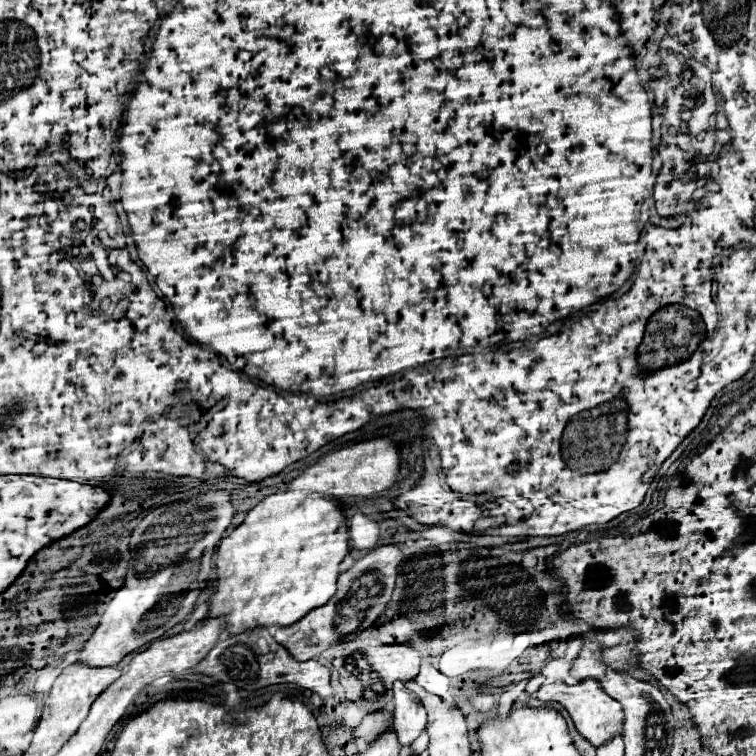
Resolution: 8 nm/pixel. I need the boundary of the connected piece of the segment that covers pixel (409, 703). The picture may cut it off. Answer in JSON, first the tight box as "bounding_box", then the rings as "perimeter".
{"bounding_box":[394,681,426,745],"perimeter":[[[402,681],[394,683],[394,729],[400,745],[412,745],[414,739],[426,727],[426,709],[422,703],[404,687]]]}

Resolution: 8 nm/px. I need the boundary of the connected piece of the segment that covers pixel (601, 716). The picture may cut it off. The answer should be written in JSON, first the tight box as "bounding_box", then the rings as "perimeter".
{"bounding_box":[536,679,624,747],"perimeter":[[[584,679],[576,685],[566,685],[566,683],[552,683],[552,685],[544,685],[538,689],[536,697],[542,703],[560,703],[568,715],[572,717],[578,733],[588,739],[594,747],[598,747],[600,743],[608,741],[610,737],[622,733],[622,723],[624,723],[624,713],[620,709],[620,703],[612,697],[608,697],[604,693],[604,689],[600,689],[600,683],[596,679]]]}

